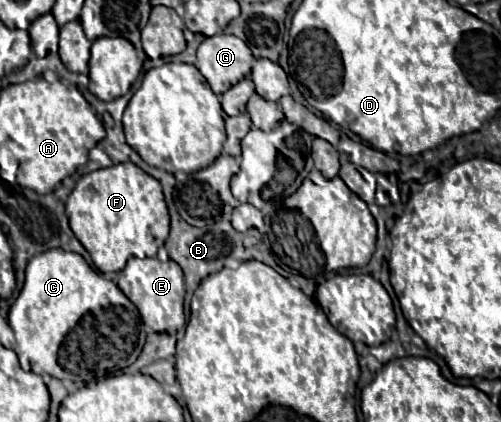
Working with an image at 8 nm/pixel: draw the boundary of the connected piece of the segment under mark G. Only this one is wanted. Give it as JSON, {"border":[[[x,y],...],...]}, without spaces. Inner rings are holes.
{"border":[[[216,34],[204,38],[198,48],[196,68],[202,72],[214,94],[224,94],[228,88],[248,76],[254,56],[250,48],[232,34]]]}

